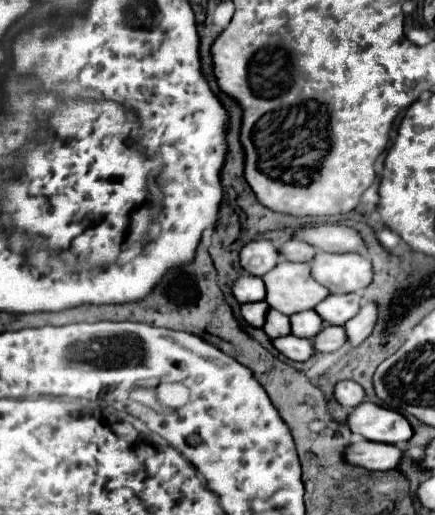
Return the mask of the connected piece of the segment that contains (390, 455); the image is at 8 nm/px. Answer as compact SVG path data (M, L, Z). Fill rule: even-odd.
M359 439L351 447L347 447L345 459L347 463L365 467L369 471L389 471L397 469L397 465L401 463L403 447Z

